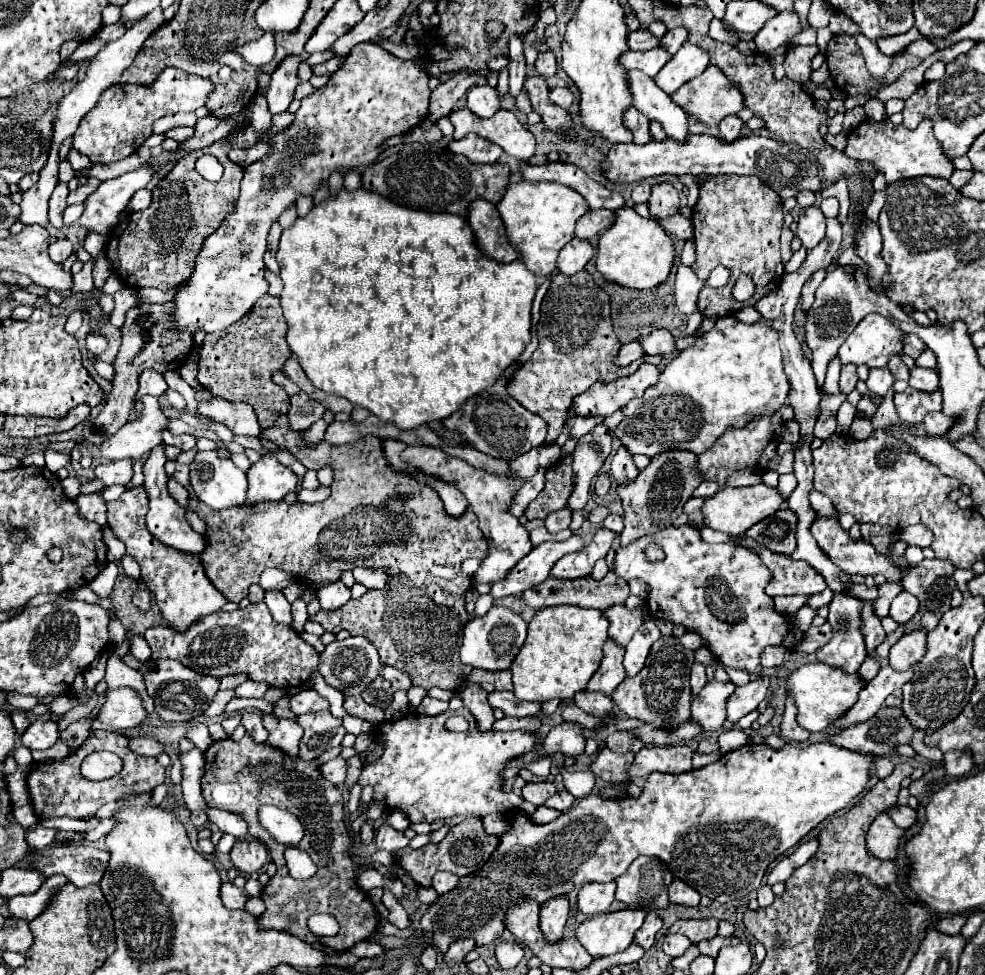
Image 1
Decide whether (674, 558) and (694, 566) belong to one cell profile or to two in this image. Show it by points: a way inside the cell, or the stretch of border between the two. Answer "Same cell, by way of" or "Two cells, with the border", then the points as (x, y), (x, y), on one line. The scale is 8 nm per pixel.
Same cell, by way of (693, 567)

